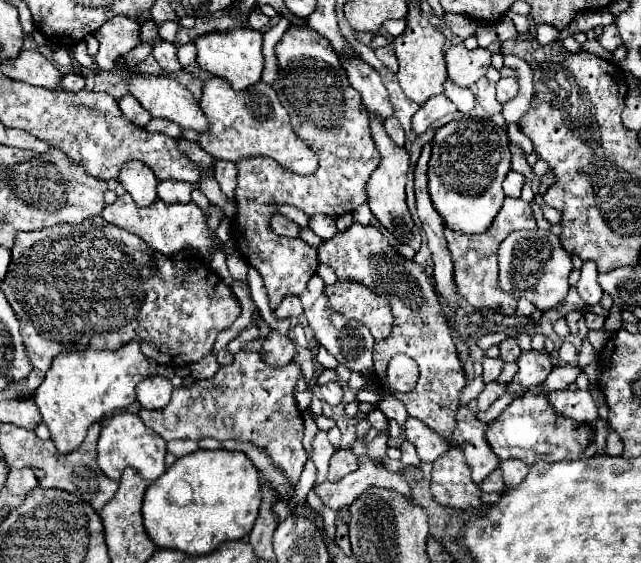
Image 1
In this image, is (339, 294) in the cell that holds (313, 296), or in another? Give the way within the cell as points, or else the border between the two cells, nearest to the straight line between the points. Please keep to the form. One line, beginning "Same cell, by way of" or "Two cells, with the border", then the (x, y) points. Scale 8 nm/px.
Two cells, with the border (326, 286), (324, 291), (330, 311), (346, 316), (346, 319), (353, 319), (358, 323), (364, 324), (369, 328), (376, 341)

